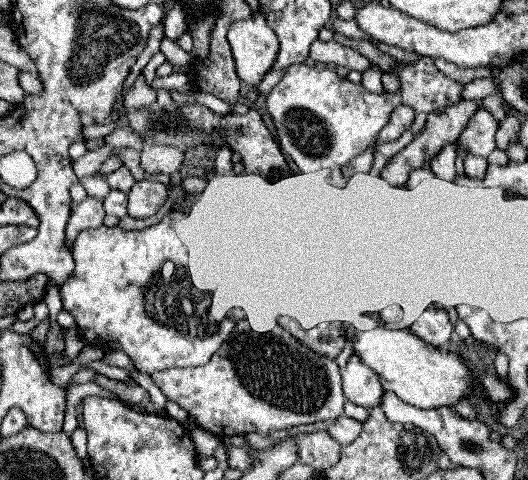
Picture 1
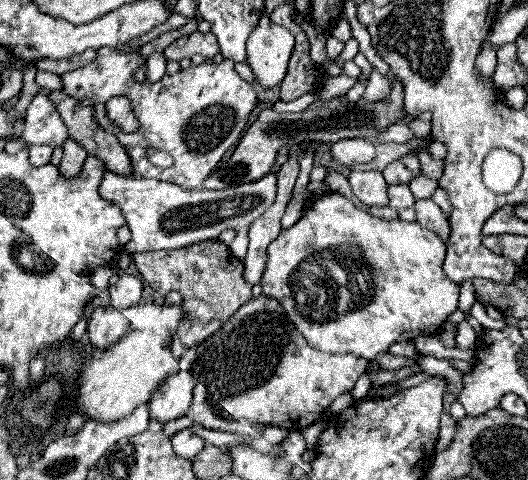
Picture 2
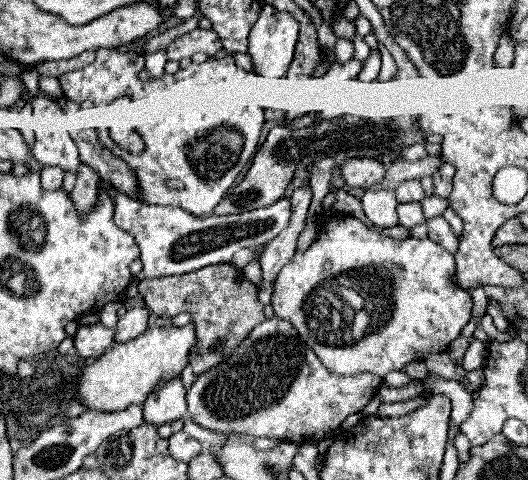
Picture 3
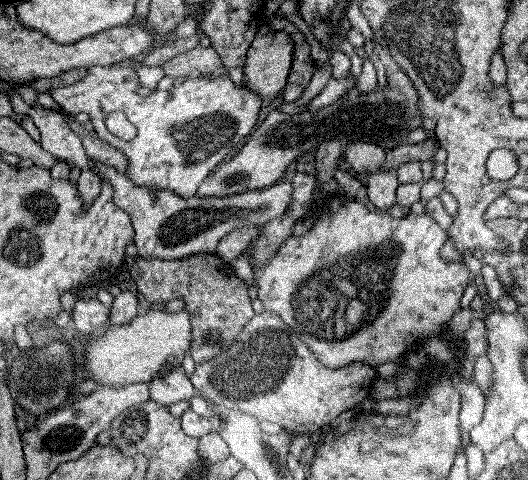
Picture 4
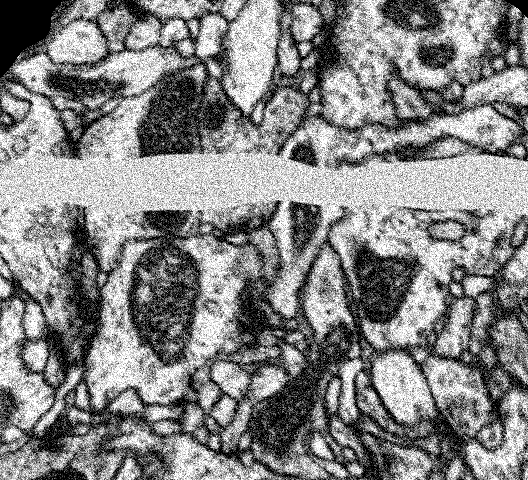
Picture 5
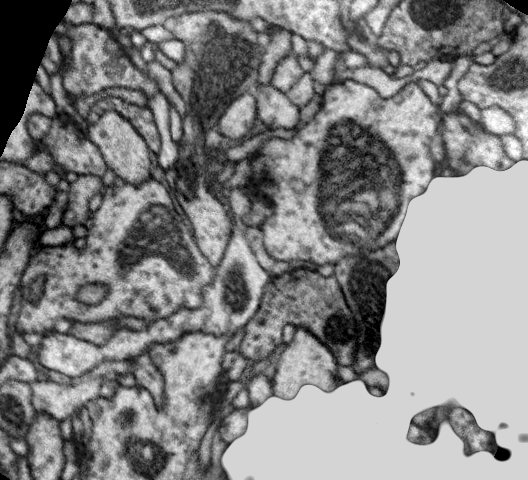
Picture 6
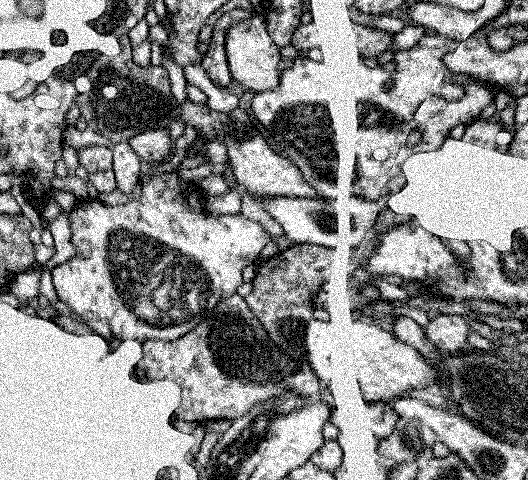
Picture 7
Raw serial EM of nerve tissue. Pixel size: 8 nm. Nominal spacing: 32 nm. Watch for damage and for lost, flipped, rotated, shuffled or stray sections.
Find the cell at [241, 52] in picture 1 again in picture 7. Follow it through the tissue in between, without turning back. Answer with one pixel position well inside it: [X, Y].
[253, 58]

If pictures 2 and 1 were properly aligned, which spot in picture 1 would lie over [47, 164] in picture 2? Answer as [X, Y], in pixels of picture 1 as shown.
[467, 179]

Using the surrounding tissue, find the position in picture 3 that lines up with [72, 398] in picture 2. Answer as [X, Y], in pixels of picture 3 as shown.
[64, 396]

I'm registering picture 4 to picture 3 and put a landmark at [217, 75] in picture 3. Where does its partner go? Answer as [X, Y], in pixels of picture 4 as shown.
[212, 92]

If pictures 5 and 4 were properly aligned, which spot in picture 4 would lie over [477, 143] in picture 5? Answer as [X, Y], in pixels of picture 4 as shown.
[73, 132]

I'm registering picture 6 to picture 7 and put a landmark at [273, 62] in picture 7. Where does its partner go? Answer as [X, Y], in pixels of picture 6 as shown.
[121, 173]

